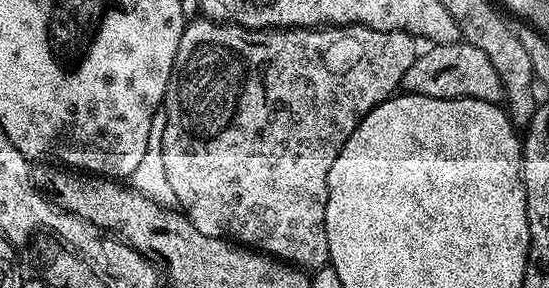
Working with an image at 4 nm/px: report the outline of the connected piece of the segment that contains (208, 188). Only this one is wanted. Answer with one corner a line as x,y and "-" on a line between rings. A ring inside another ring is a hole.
198,16
195,22
194,19
187,21
180,36
180,48
176,48
176,60
172,64
164,99
164,172
168,172
172,192
176,192
177,205
184,211
189,222
200,228
200,232
204,232
204,236
225,238
235,244
269,254
306,272
313,272
327,265
330,253
326,235
326,205
328,172
332,172
332,160
336,160
348,136
356,132
360,120
364,120
364,116
368,116
372,108
385,102
402,86
408,68
412,68
419,53
419,39
413,34
405,34
403,30
373,30
367,26
292,26
276,30
250,30
232,22
213,22
205,16

